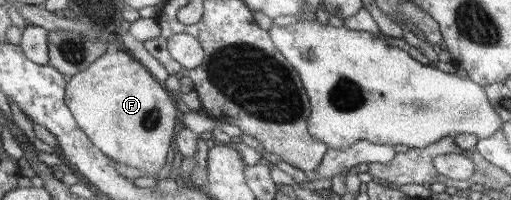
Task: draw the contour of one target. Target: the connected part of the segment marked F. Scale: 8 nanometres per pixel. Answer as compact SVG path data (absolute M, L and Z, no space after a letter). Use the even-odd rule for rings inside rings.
M113 49L113 54L103 53L87 70L69 78L65 104L99 152L155 178L165 164L177 126L177 110L163 88L137 59Z

